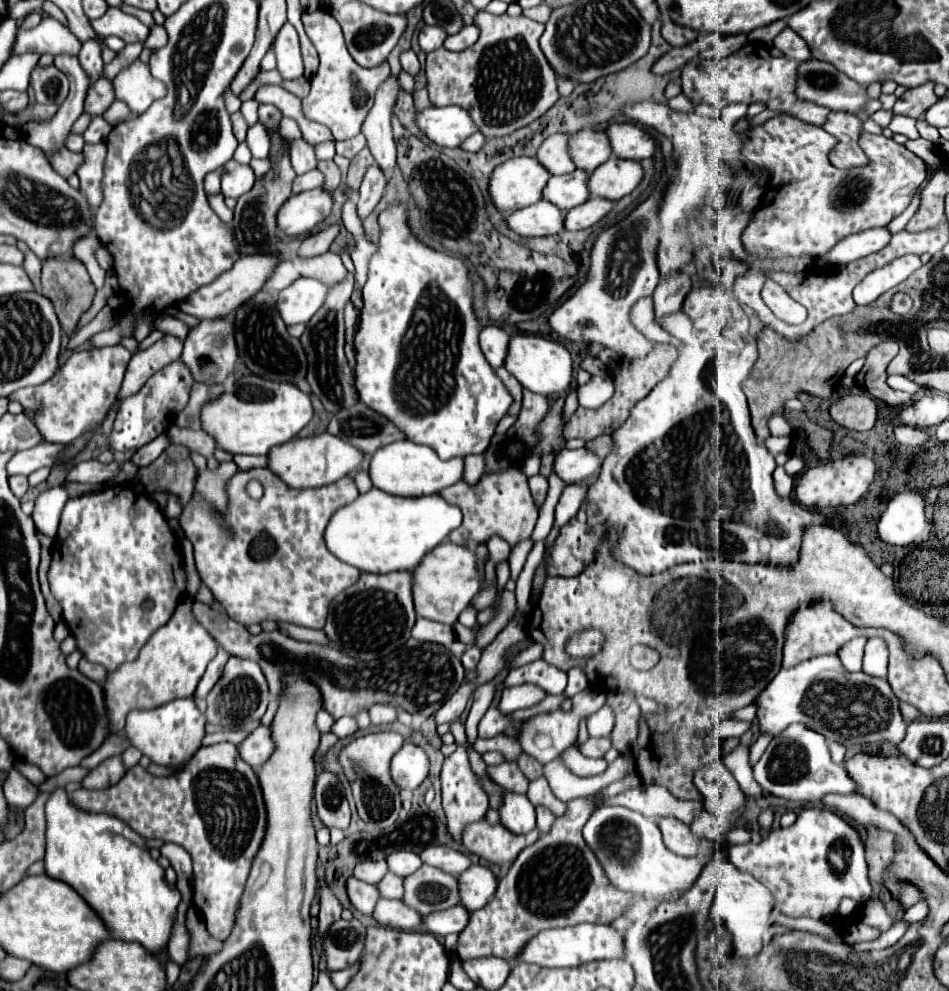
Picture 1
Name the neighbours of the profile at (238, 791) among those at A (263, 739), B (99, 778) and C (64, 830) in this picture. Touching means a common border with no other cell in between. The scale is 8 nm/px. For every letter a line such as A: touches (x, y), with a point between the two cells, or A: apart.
A: touches (242, 759)
B: touches (104, 788)
C: touches (104, 813)

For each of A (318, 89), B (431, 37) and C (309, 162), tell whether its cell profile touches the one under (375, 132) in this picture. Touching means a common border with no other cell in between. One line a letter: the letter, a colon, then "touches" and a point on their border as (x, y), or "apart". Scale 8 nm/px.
A: touches (373, 101)
B: apart
C: apart

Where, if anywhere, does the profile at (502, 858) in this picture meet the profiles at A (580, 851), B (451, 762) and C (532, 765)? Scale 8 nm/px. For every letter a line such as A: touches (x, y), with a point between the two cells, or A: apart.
A: touches (522, 850)
B: touches (465, 829)
C: apart

